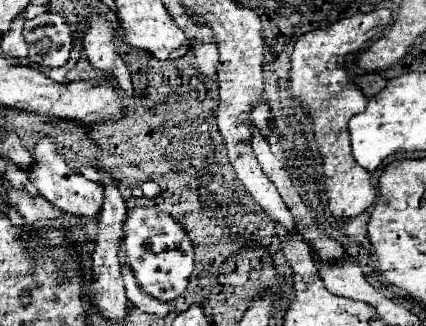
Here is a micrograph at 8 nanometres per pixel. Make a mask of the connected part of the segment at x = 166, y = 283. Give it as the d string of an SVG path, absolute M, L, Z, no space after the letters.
M135 208L129 212L123 222L123 246L143 292L161 302L171 302L185 290L193 272L193 244L187 232L169 218L169 214L161 214L153 208Z

